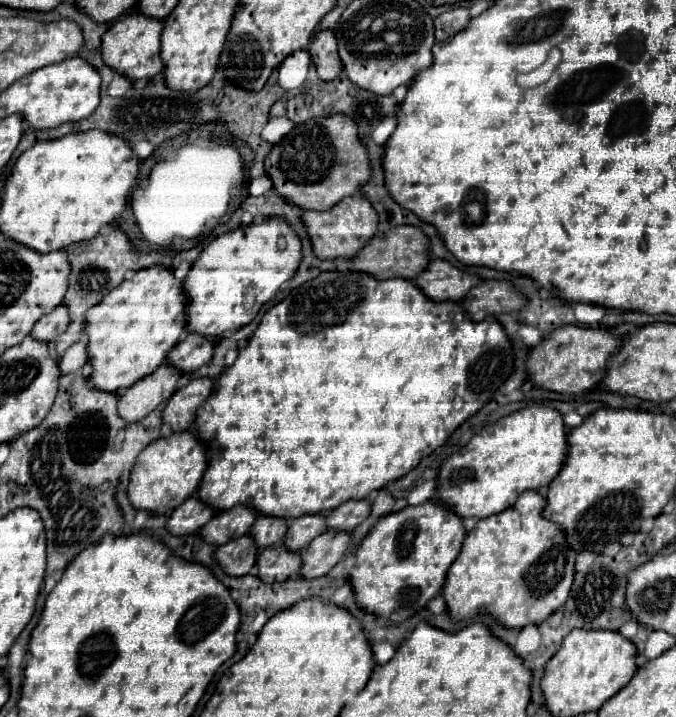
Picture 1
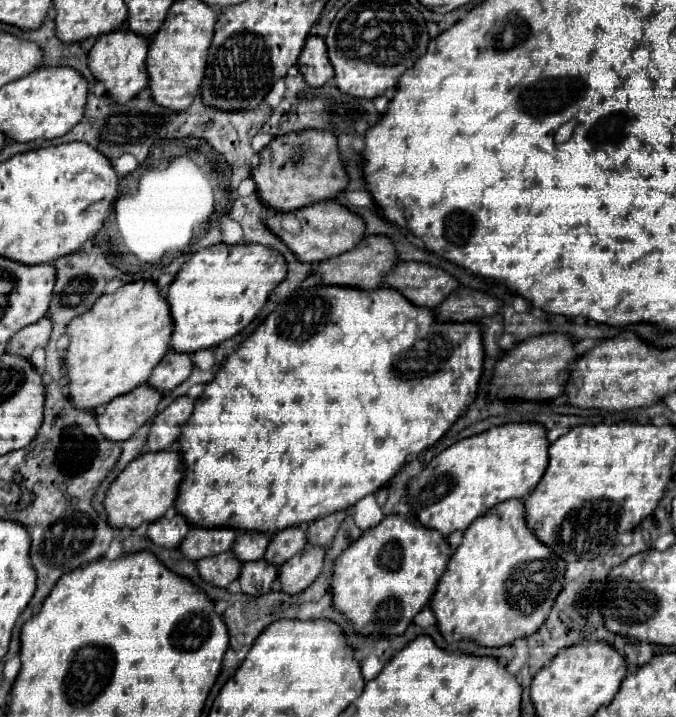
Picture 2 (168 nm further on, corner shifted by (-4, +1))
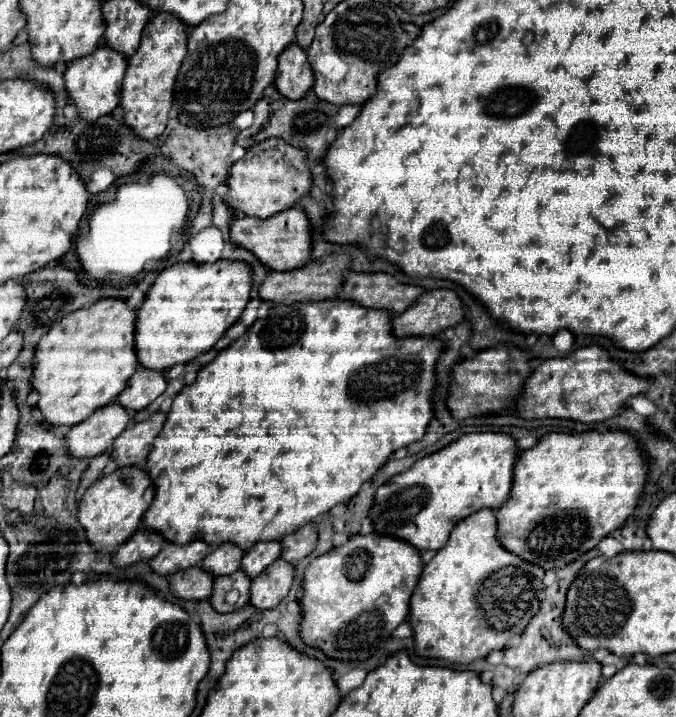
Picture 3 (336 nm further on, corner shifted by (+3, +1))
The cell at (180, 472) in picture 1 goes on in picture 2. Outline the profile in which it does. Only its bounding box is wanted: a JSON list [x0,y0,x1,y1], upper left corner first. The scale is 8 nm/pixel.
[104,450,184,528]

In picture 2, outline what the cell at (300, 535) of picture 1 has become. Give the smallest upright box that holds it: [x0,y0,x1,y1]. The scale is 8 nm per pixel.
[264,526,304,564]

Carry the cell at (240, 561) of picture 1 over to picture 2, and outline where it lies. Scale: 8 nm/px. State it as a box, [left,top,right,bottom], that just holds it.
[198,550,242,588]

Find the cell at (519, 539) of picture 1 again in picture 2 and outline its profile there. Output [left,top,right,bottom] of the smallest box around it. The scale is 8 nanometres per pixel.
[432,500,566,646]

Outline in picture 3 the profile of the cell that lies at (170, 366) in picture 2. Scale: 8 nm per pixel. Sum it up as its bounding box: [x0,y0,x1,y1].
[117,368,167,412]

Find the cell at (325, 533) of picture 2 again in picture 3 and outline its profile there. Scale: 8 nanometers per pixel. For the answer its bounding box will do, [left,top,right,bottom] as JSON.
[281,524,317,562]

